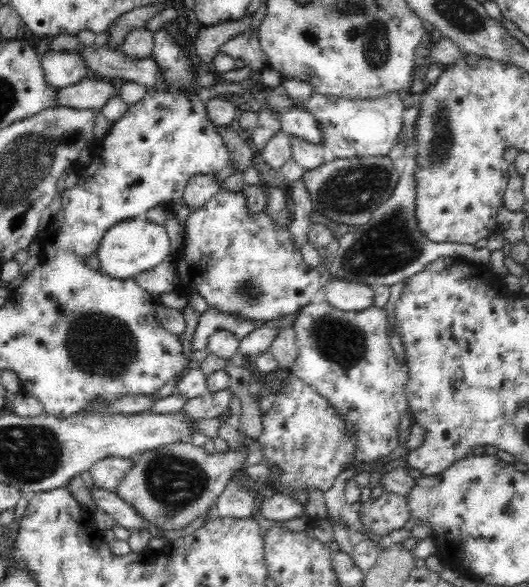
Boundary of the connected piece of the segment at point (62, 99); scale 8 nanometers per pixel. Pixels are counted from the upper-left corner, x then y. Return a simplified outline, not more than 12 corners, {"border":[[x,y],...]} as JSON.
{"border":[[83,78],[59,89],[55,106],[100,111],[118,94],[111,82]]}

